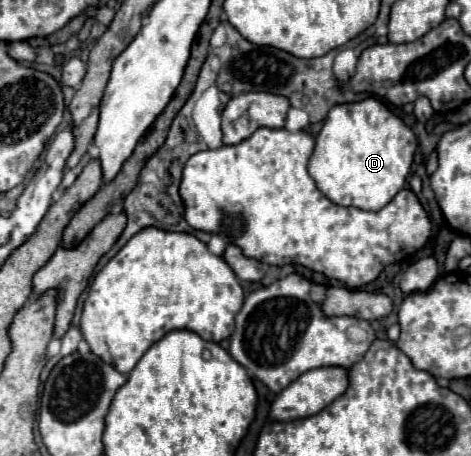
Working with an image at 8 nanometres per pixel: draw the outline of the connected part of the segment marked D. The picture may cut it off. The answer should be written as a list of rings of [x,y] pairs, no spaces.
[[[371,96],[361,102],[339,104],[329,110],[321,132],[317,134],[317,146],[309,162],[309,174],[315,180],[317,188],[331,202],[339,206],[355,206],[359,210],[381,210],[405,186],[417,146],[419,142],[415,132],[399,116],[395,116],[381,100]]]

